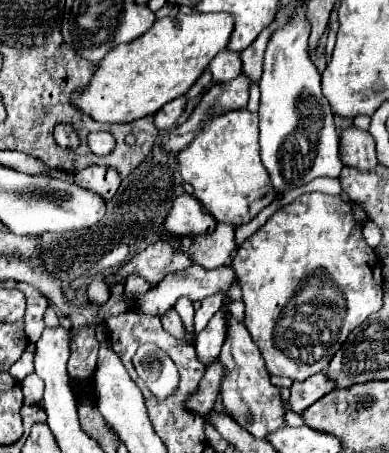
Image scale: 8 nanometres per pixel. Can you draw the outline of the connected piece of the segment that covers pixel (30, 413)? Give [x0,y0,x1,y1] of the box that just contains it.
[22,405,46,437]

